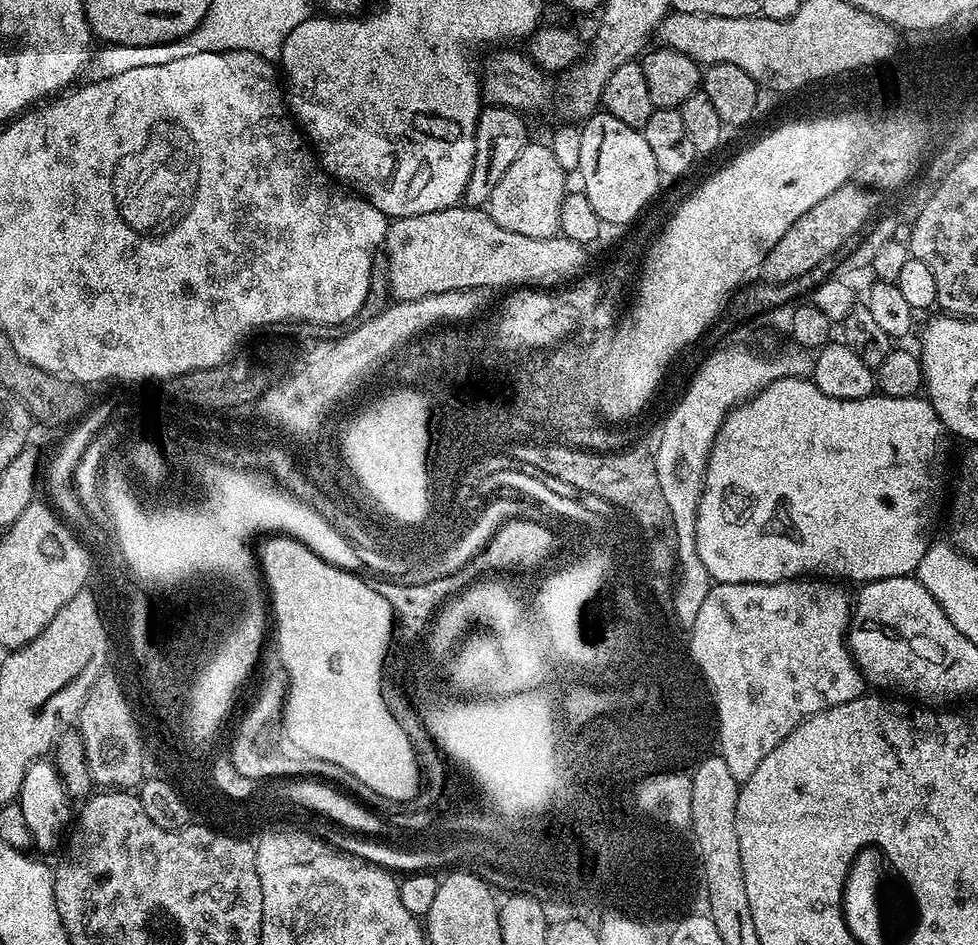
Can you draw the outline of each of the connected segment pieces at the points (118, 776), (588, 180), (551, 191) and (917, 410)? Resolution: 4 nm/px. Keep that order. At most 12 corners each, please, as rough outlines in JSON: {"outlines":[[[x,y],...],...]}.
{"outlines":[[[115,681],[95,682],[78,717],[90,777],[132,790],[140,746]],[[597,110],[578,179],[605,225],[630,225],[662,188],[643,131]],[[529,142],[486,211],[498,226],[550,238],[569,177]],[[923,395],[737,404],[696,522],[718,584],[913,575]]]}

